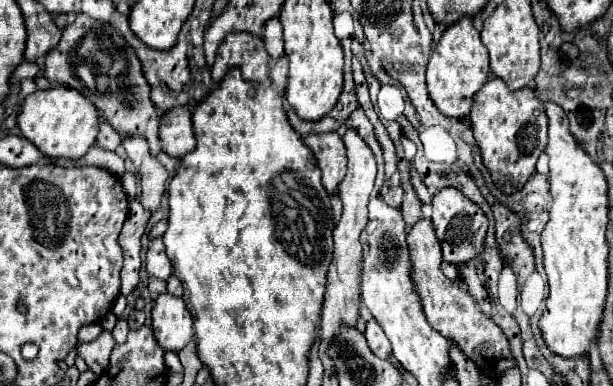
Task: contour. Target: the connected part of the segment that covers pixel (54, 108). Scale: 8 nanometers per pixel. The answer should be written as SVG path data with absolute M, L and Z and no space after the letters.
M53 86L47 90L37 90L29 94L17 116L23 138L33 142L45 156L63 160L81 160L93 146L97 136L97 110L95 106L79 94L79 90L67 86Z

